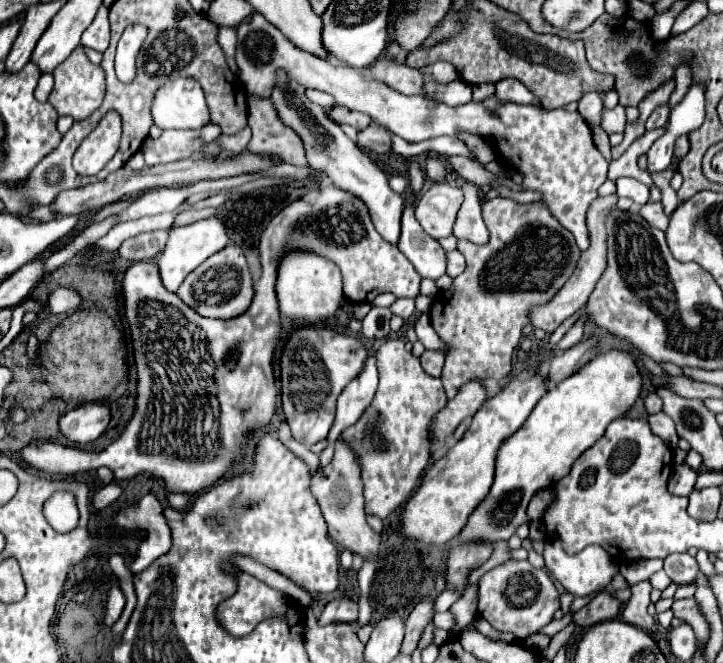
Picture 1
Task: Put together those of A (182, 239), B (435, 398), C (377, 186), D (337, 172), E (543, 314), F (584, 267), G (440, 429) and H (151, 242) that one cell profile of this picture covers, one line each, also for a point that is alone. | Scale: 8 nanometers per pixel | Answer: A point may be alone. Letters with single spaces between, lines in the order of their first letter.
A
B
C D
E F
G
H

